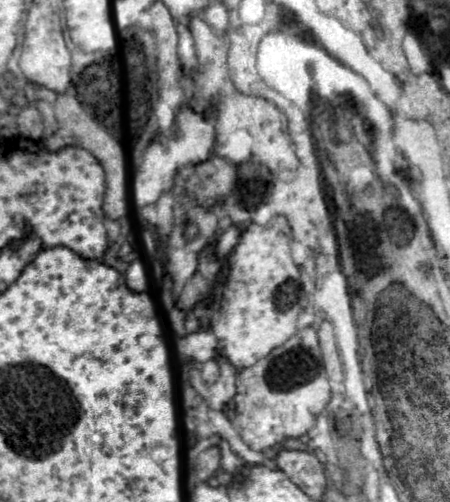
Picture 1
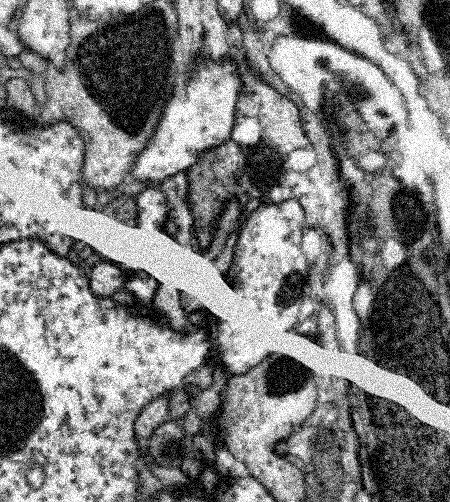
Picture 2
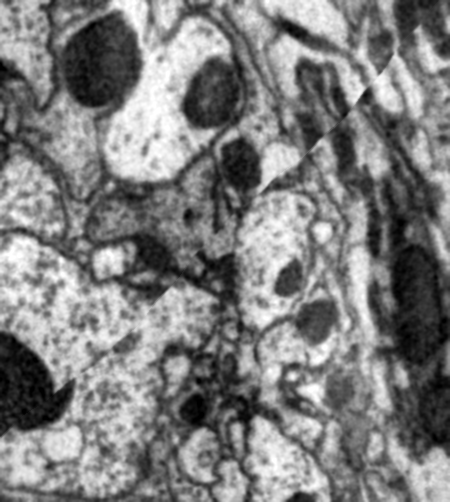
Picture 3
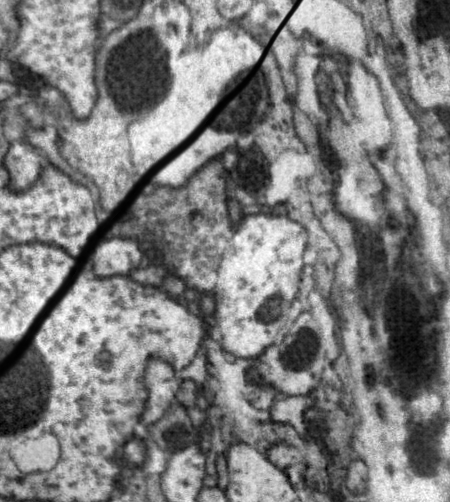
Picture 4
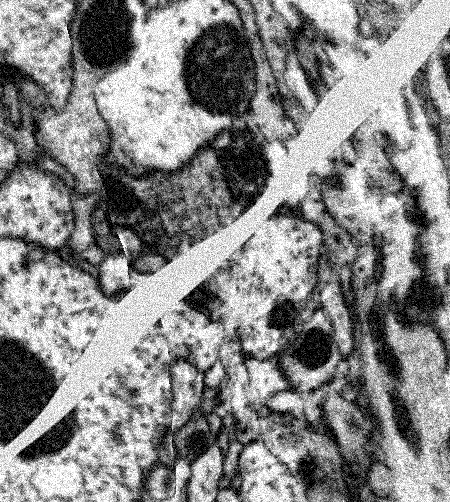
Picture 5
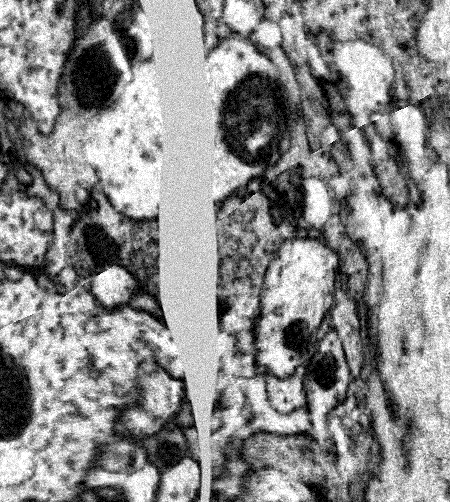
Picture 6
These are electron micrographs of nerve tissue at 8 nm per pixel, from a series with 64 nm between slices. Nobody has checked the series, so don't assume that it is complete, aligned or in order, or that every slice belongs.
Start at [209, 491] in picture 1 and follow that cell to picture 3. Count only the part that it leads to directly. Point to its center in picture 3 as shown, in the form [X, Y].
[232, 492]

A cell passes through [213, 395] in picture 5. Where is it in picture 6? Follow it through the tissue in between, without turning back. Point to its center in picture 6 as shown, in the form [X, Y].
[186, 417]

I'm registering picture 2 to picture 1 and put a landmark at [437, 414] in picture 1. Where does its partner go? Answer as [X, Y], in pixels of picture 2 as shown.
[416, 430]

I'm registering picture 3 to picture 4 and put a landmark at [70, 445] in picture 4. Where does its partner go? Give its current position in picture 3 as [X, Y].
[96, 431]

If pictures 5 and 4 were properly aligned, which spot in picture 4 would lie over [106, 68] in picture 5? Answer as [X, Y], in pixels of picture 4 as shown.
[138, 105]

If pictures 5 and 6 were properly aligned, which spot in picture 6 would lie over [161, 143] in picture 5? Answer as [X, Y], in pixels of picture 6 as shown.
[141, 193]

